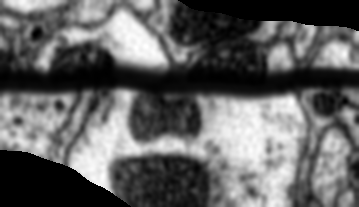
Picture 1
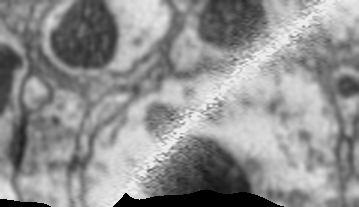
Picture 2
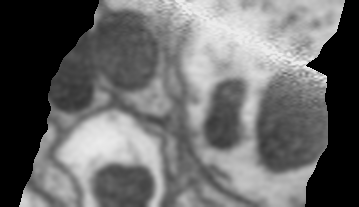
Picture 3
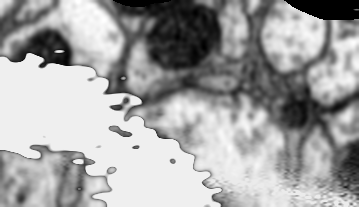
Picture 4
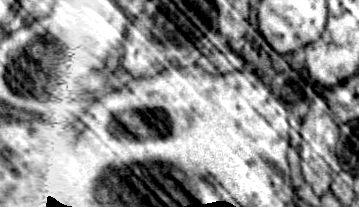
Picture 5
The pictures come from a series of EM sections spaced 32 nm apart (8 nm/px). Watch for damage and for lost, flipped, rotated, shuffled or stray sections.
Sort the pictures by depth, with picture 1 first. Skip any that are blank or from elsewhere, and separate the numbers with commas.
1, 3, 4, 5, 2

